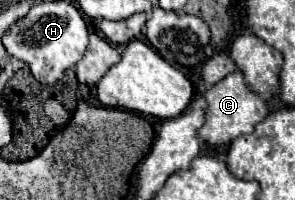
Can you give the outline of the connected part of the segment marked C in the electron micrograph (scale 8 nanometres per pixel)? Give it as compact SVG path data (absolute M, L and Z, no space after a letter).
M240 70L232 72L224 80L220 80L212 90L204 94L204 100L208 102L206 108L206 124L200 130L200 138L208 144L230 144L234 138L242 134L250 134L258 122L262 122L270 114L268 102L262 98L262 94L248 88L244 82L244 76Z

